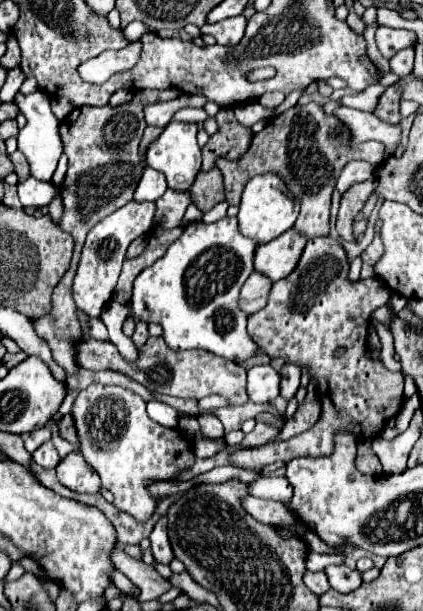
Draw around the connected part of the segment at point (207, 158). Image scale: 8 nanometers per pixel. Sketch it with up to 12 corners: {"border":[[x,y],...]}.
{"border":[[221,108],[219,132],[201,148],[201,170],[217,158],[241,158],[253,138],[235,120],[233,108]]}

